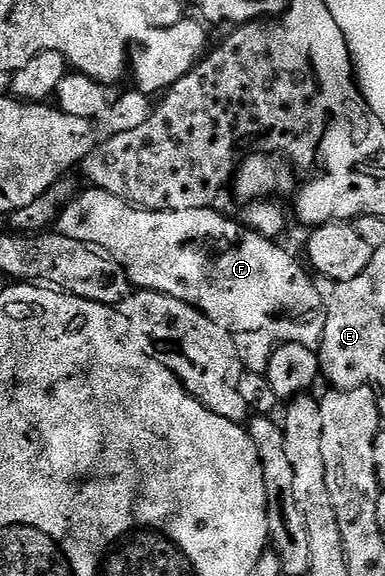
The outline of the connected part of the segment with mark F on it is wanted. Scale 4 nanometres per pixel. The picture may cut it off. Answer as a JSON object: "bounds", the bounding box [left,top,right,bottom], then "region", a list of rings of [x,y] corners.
{"bounds":[55,187,323,335],"region":[[[89,187],[86,190],[86,193],[85,190],[78,192],[61,210],[55,222],[56,232],[115,258],[129,276],[130,286],[166,293],[183,303],[194,305],[199,312],[207,315],[207,319],[219,323],[219,327],[234,335],[264,330],[270,323],[286,315],[301,319],[316,314],[313,312],[322,308],[323,293],[321,297],[316,283],[309,278],[310,270],[304,264],[301,266],[283,246],[277,245],[281,243],[259,235],[240,220],[232,221],[217,209],[156,213],[129,205],[102,189]]]}

